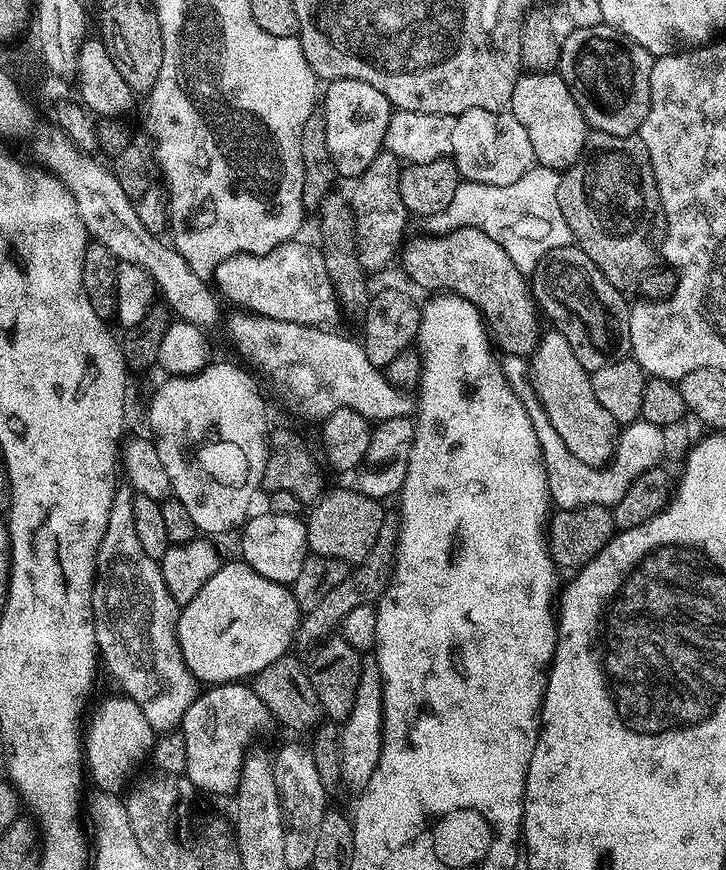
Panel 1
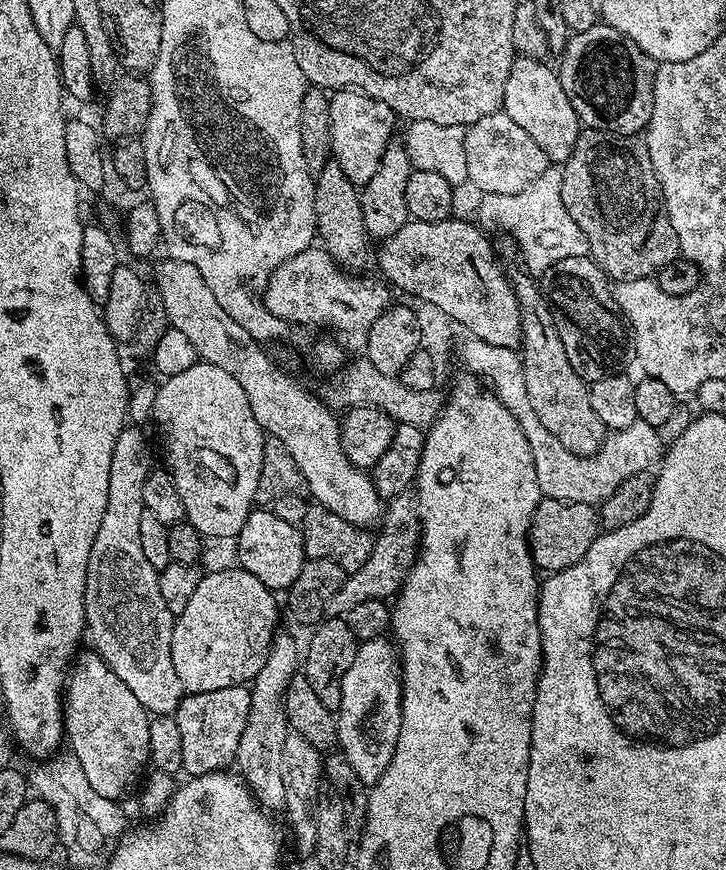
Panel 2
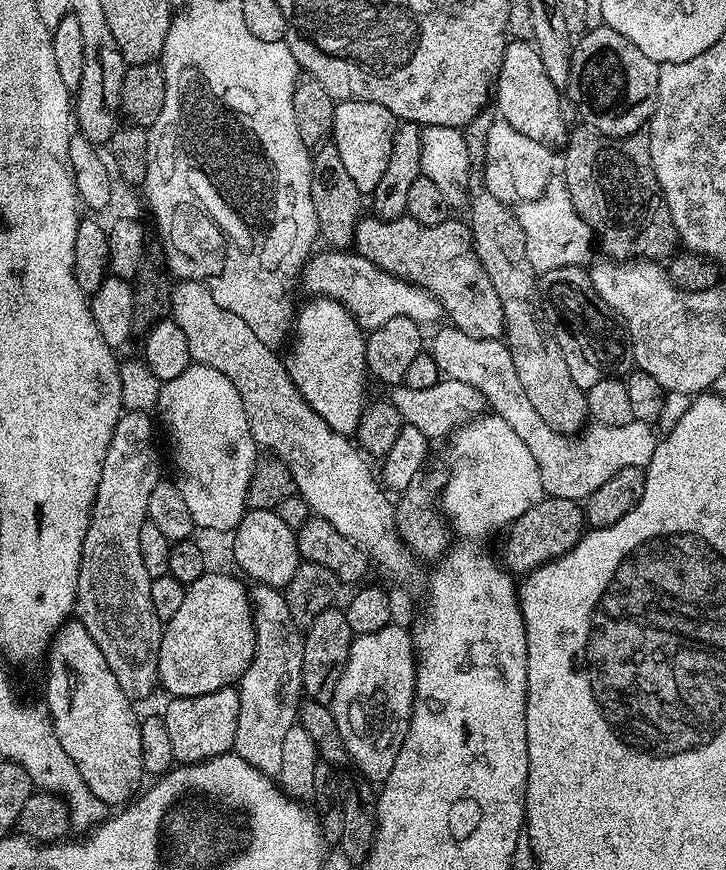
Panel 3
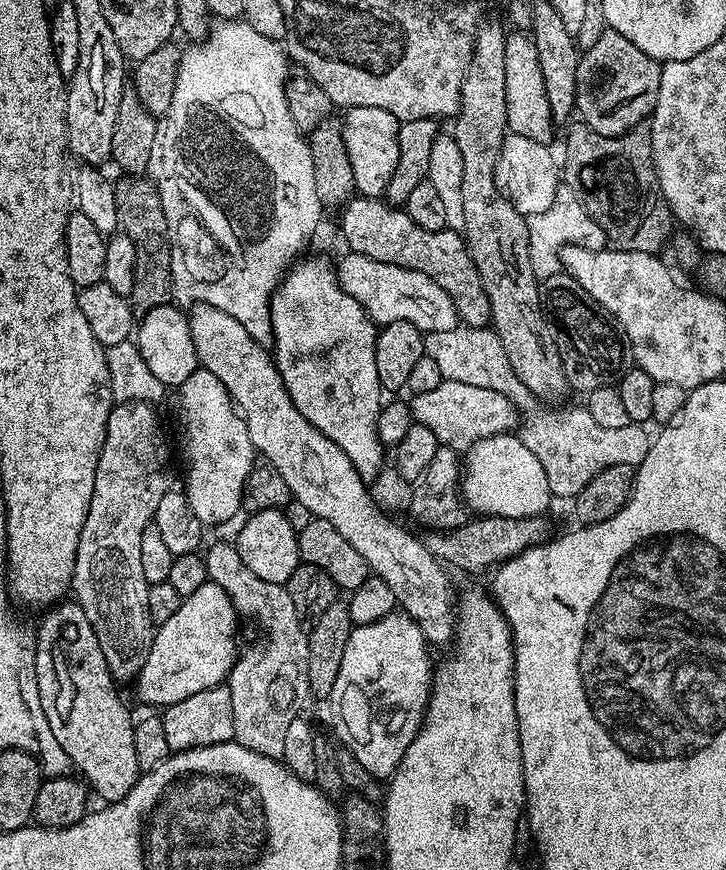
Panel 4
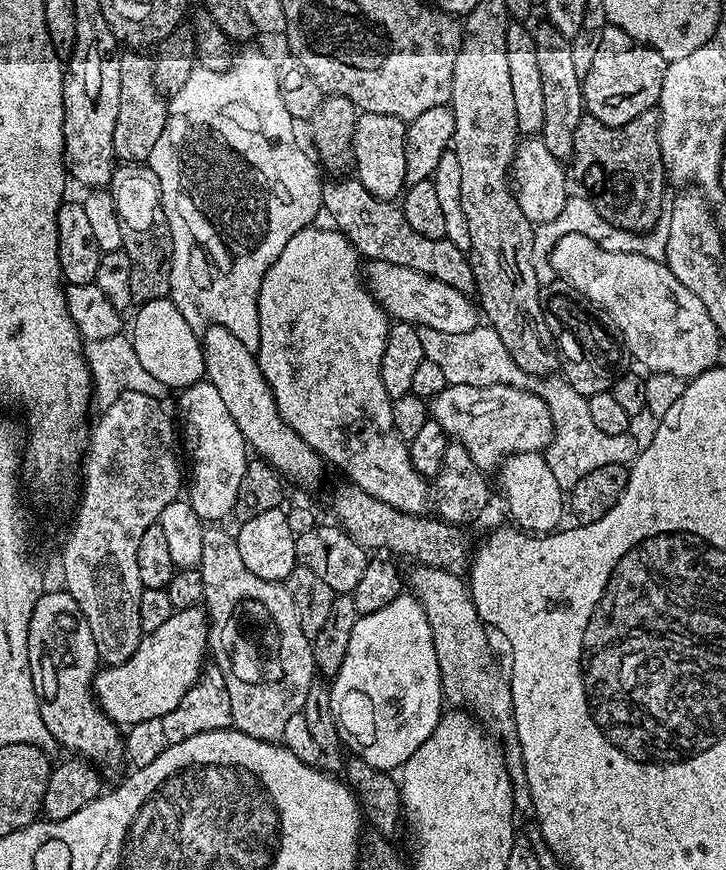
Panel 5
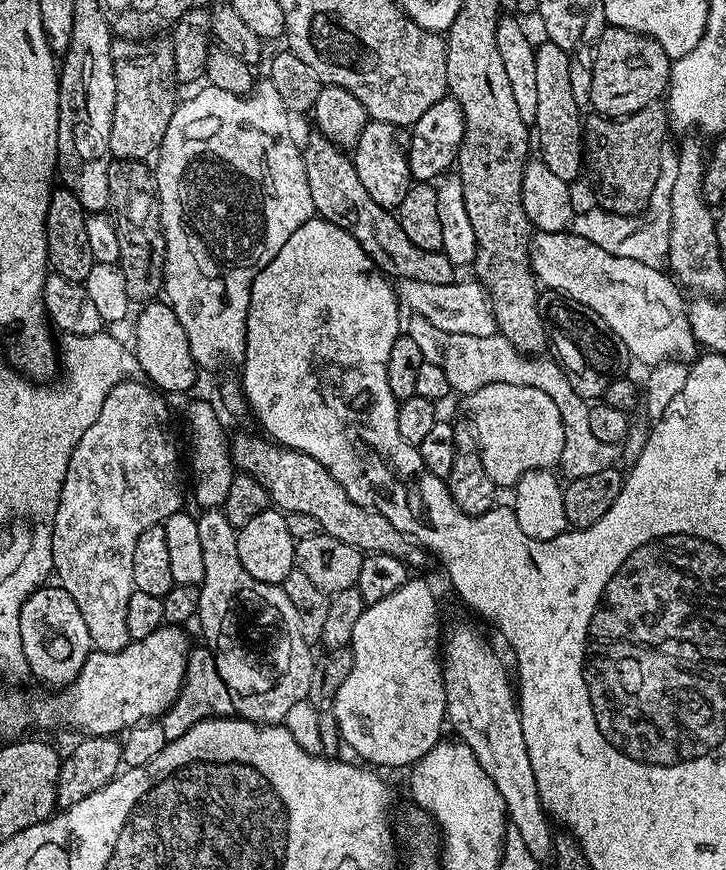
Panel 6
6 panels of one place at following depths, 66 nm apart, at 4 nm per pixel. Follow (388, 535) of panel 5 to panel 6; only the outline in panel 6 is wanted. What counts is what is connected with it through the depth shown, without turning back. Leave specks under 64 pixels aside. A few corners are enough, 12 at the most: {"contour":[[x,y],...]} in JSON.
{"contour":[[244,432],[237,471],[285,513],[414,570],[430,556],[309,455]]}

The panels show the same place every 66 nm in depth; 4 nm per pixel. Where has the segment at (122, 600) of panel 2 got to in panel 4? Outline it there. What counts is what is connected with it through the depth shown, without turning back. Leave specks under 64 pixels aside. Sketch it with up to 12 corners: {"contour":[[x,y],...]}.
{"contour":[[144,400],[117,403],[71,591],[117,681],[154,625],[142,530],[170,490]]}

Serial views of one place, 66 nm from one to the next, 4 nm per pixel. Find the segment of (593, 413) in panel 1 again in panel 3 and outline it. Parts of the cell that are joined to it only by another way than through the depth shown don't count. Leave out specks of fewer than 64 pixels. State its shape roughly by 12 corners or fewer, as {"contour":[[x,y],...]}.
{"contour":[[487,188],[470,196],[472,247],[498,290],[503,339],[546,426],[590,420],[570,378],[526,234]]}

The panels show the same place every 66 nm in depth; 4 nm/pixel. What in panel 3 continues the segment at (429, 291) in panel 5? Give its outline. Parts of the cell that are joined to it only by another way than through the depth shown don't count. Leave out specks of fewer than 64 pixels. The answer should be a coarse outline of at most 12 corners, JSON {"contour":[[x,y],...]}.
{"contour":[[355,250],[300,269],[309,297],[341,304],[360,328],[441,319],[438,298]]}

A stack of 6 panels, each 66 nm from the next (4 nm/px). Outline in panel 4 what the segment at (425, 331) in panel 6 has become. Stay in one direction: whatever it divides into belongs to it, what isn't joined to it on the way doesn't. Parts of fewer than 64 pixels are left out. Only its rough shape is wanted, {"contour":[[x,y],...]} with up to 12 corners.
{"contour":[[491,327],[427,333],[444,379],[510,398],[553,497],[639,466],[650,432],[606,430],[584,406],[548,412]]}

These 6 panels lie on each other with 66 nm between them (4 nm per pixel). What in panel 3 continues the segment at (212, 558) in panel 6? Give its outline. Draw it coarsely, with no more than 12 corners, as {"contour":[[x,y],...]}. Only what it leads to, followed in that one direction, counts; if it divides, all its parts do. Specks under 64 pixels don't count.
{"contour":[[279,588],[250,592],[256,649],[234,751],[270,778],[302,703],[301,628]]}

